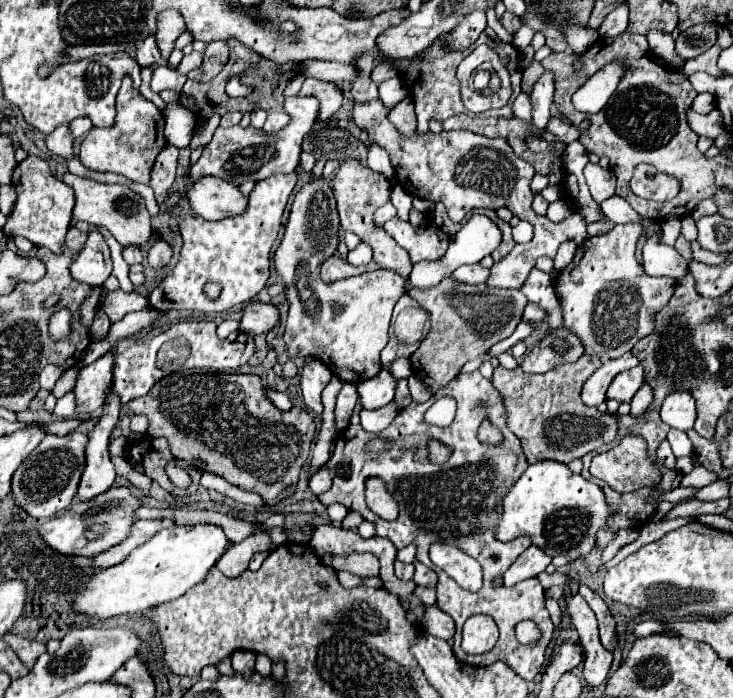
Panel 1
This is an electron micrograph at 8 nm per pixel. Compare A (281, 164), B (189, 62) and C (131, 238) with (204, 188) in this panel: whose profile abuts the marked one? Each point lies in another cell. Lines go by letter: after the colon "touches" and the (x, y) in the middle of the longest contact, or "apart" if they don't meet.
A: touches (213, 176)
B: apart
C: apart

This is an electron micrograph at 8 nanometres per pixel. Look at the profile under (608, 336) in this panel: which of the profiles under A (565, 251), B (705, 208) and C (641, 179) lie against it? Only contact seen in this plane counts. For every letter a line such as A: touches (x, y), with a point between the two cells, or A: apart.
A: touches (570, 261)
B: apart
C: apart

